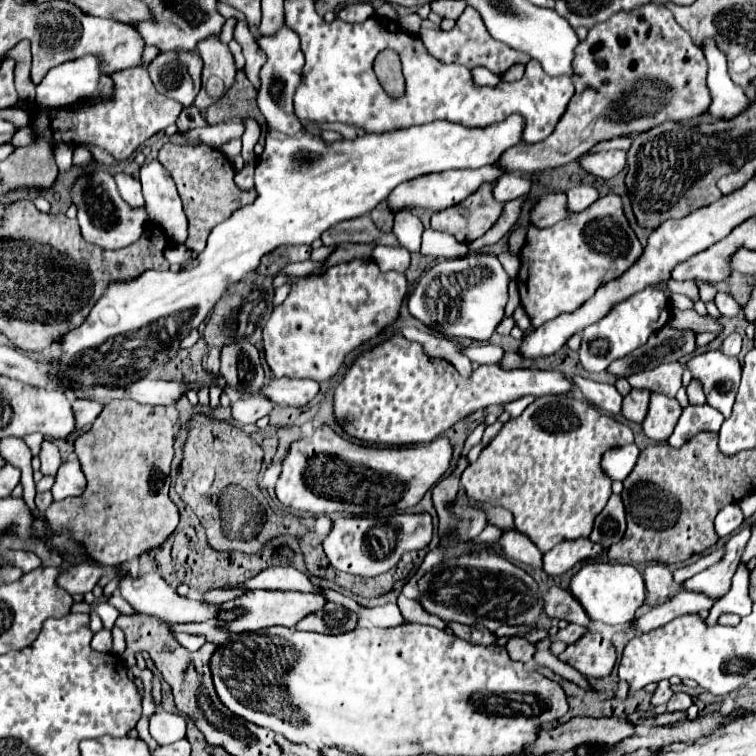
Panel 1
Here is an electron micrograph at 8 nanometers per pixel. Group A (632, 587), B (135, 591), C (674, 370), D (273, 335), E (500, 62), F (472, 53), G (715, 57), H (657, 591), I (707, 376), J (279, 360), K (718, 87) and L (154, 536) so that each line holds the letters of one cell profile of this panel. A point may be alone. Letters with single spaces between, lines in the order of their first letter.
A
B
C
D J
E F
G K
H
I
L

